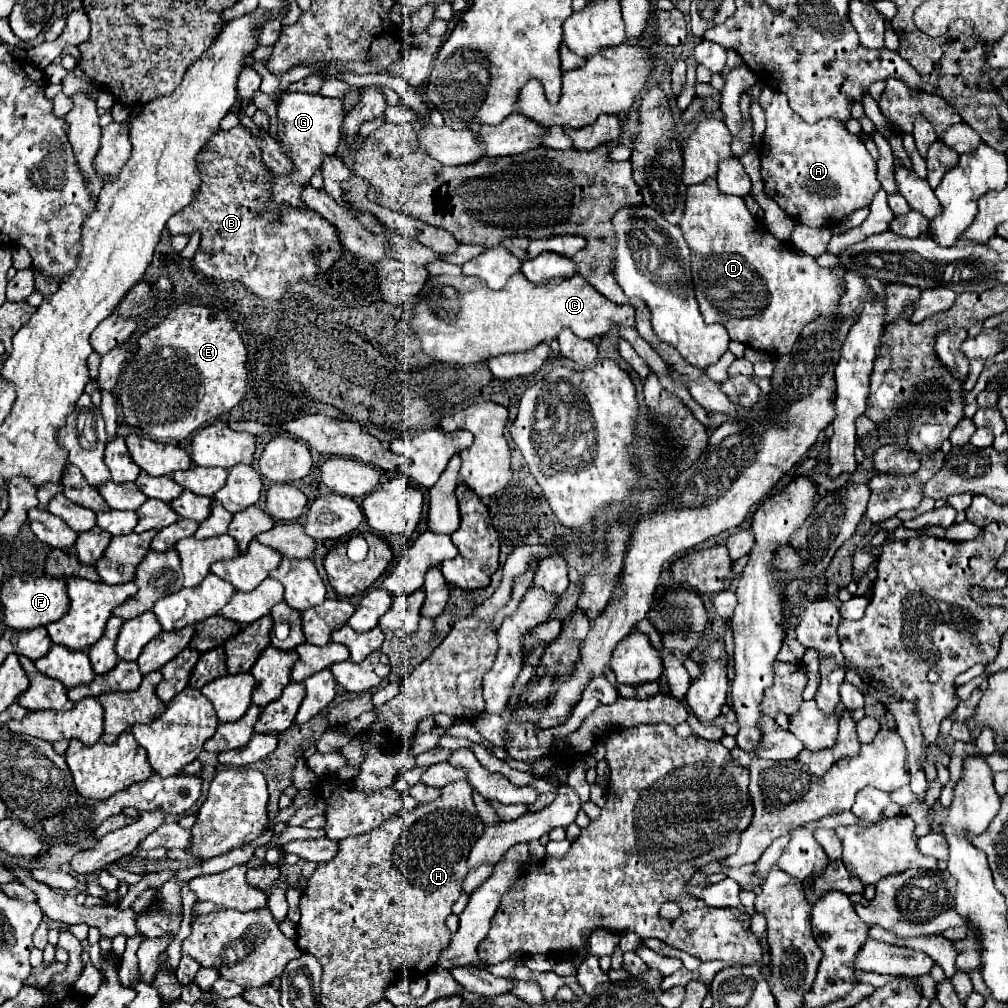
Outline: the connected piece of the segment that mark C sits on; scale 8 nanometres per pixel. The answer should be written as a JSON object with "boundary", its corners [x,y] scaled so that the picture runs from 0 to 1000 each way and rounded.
{"boundary":[[[517,270],[505,276],[505,284],[499,288],[487,288],[477,276],[471,274],[426,274],[422,286],[416,292],[416,300],[408,306],[408,315],[400,312],[396,317],[396,345],[398,341],[420,341],[428,359],[443,361],[445,365],[459,365],[475,359],[483,359],[487,353],[503,349],[523,349],[537,339],[545,339],[555,333],[557,327],[564,325],[574,335],[594,335],[606,329],[608,323],[630,325],[630,306],[614,304],[594,292],[574,272],[566,276],[547,276],[541,280],[525,280]]]}

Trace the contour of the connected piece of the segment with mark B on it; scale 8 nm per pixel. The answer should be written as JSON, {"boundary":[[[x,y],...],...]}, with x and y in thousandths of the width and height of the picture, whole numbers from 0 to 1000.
{"boundary":[[[233,125],[225,131],[213,133],[197,153],[197,171],[199,171],[199,185],[193,196],[176,212],[172,212],[166,220],[170,232],[186,232],[199,230],[199,242],[193,250],[193,264],[205,274],[213,278],[227,278],[241,282],[247,290],[267,298],[279,298],[285,292],[285,282],[293,282],[297,278],[307,278],[320,268],[326,268],[330,260],[338,252],[338,238],[334,228],[322,220],[313,208],[293,208],[281,202],[281,216],[279,220],[271,218],[269,210],[261,210],[255,214],[255,206],[267,198],[267,173],[259,159],[259,149],[255,139],[243,129],[241,125]]]}

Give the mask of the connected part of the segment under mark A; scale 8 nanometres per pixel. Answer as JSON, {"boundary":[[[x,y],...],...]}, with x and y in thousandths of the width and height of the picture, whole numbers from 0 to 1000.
{"boundary":[[[769,93],[765,105],[759,109],[761,115],[761,129],[753,147],[755,155],[755,175],[759,181],[761,192],[793,222],[814,226],[822,220],[834,220],[844,210],[862,204],[874,187],[870,179],[870,163],[860,151],[858,143],[852,135],[836,129],[836,121],[828,119],[813,119],[809,123],[797,121],[793,113],[783,107],[779,93]]]}

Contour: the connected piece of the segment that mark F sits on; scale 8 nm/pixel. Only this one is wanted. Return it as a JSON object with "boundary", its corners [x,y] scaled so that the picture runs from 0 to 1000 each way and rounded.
{"boundary":[[[13,571],[3,575],[1,581],[1,597],[5,601],[5,621],[13,625],[33,625],[39,621],[47,621],[59,613],[63,613],[68,605],[66,581],[59,573],[33,573],[33,571]]]}

